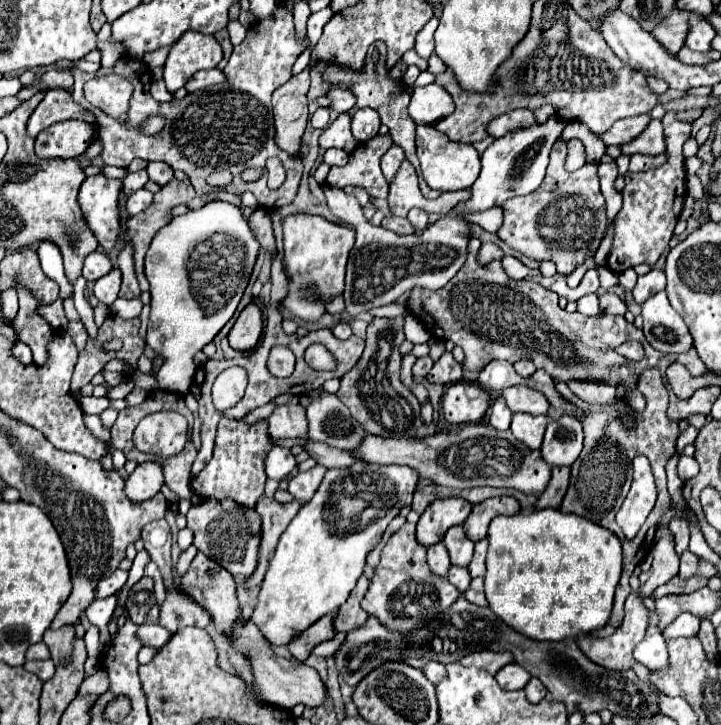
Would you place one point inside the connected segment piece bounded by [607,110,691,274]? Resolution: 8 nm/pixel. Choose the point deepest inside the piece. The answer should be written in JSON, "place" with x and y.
{"place":[652,201]}

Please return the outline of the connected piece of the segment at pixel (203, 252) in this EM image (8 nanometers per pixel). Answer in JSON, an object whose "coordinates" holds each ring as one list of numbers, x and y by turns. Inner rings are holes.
{"coordinates":[[213,200,199,210,175,216,165,228,157,232,145,256,145,276,151,284,151,316,145,342,157,356,163,358,163,366,157,372,161,390,181,396,189,392,197,368,193,358,205,344,215,338,215,334,229,322,229,318,237,310,237,304,249,282,257,252,259,242,251,234,247,218,237,206,221,200]]}

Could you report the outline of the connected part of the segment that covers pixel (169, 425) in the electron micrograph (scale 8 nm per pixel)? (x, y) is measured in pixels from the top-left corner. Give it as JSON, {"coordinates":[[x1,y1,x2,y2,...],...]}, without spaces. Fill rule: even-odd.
{"coordinates":[[155,412,145,416,133,434,135,447,159,458,171,458,183,452,187,426,181,414]]}

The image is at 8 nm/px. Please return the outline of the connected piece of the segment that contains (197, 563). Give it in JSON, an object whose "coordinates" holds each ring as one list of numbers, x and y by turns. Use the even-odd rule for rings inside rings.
{"coordinates":[[199,552,193,558,187,574,175,578,175,582,177,582,177,586,181,590,185,590,189,596,193,596,193,600,197,600,203,608,207,608,211,612,213,622,217,624,219,630,227,632,231,628,231,624,239,620,241,610,239,610,239,604,237,604,237,598,235,598,235,590,237,590,235,578,225,568,221,568,217,562,213,562,211,558,207,558,205,554]]}

